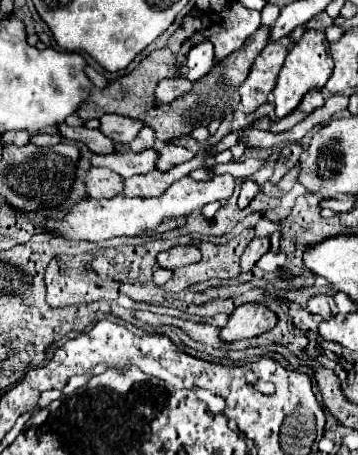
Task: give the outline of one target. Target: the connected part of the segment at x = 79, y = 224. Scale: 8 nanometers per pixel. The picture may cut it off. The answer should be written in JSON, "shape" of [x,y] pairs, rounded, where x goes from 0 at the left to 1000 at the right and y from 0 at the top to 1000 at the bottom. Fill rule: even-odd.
{"shape":[[[612,385],[584,398],[545,398],[534,389],[511,389],[489,398],[455,429],[444,433],[349,433],[327,429],[316,437],[237,437],[215,446],[165,490],[131,490],[154,512],[187,525],[243,525],[243,530],[288,530],[327,516],[388,516],[422,503],[439,503],[466,481],[522,477],[545,464],[561,464],[578,446],[640,437],[656,411],[656,393],[645,385]]]}

